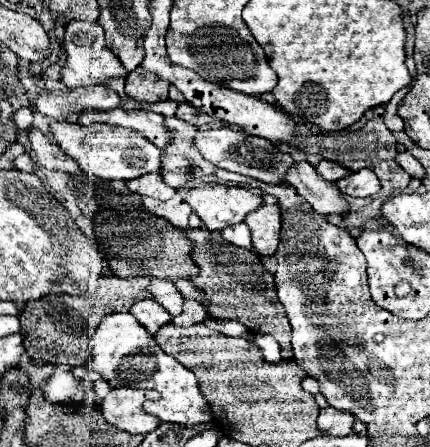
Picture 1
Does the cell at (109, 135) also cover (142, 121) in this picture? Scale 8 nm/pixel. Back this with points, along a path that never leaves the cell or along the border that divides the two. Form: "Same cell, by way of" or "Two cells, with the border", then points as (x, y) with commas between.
Two cells, with the border (84, 124), (104, 123), (111, 124), (112, 126), (132, 128), (132, 130), (141, 132), (156, 146)

